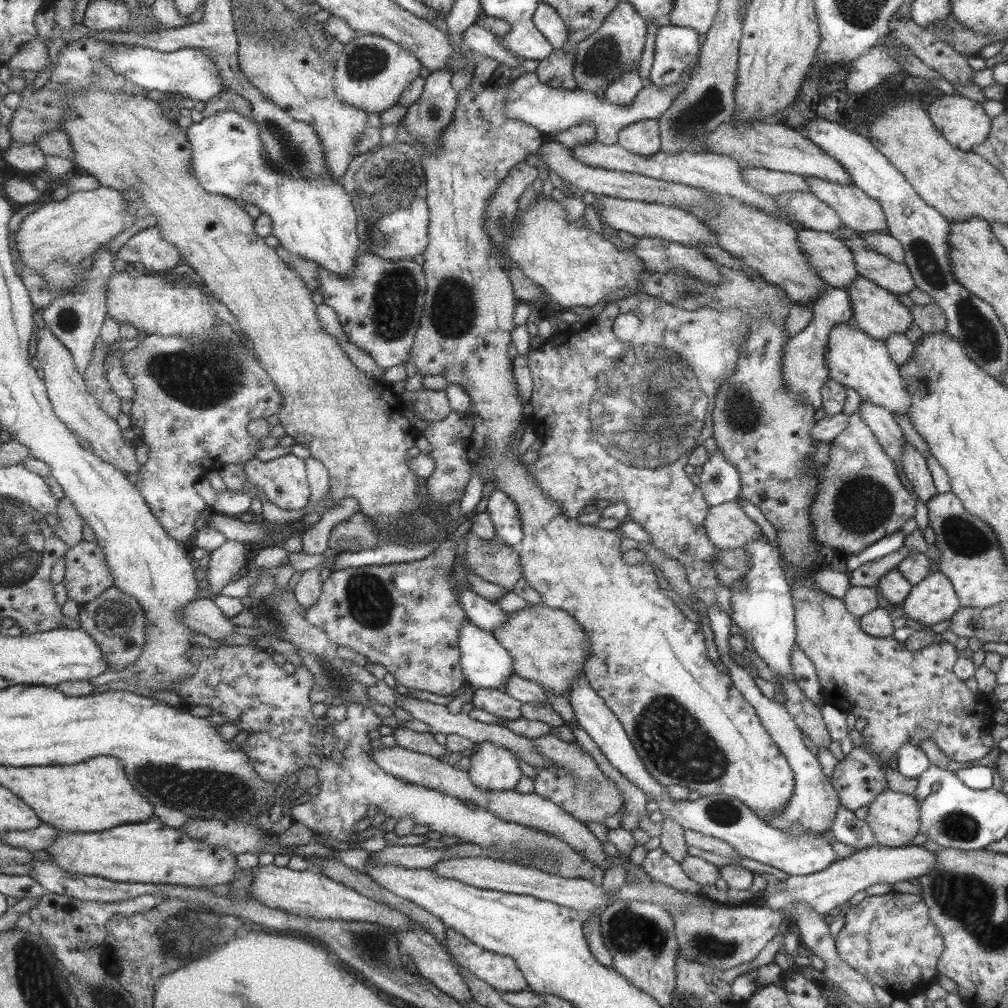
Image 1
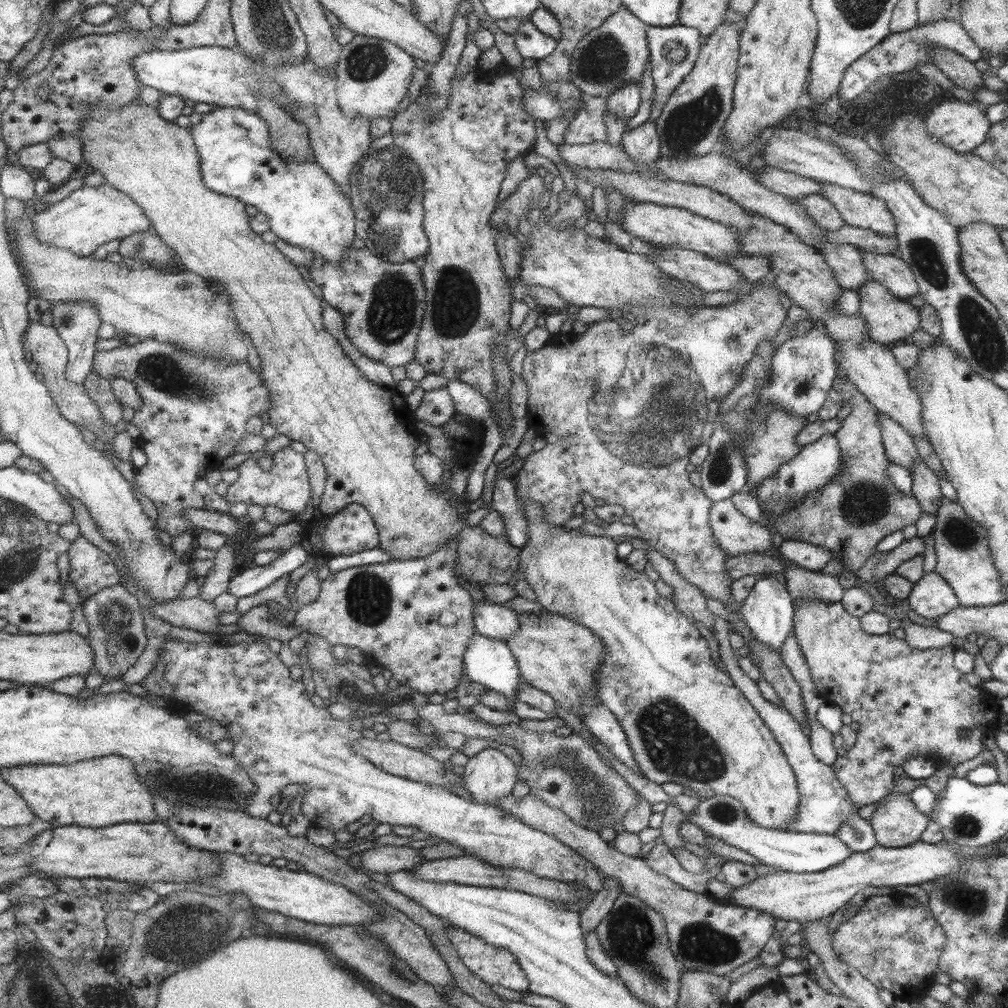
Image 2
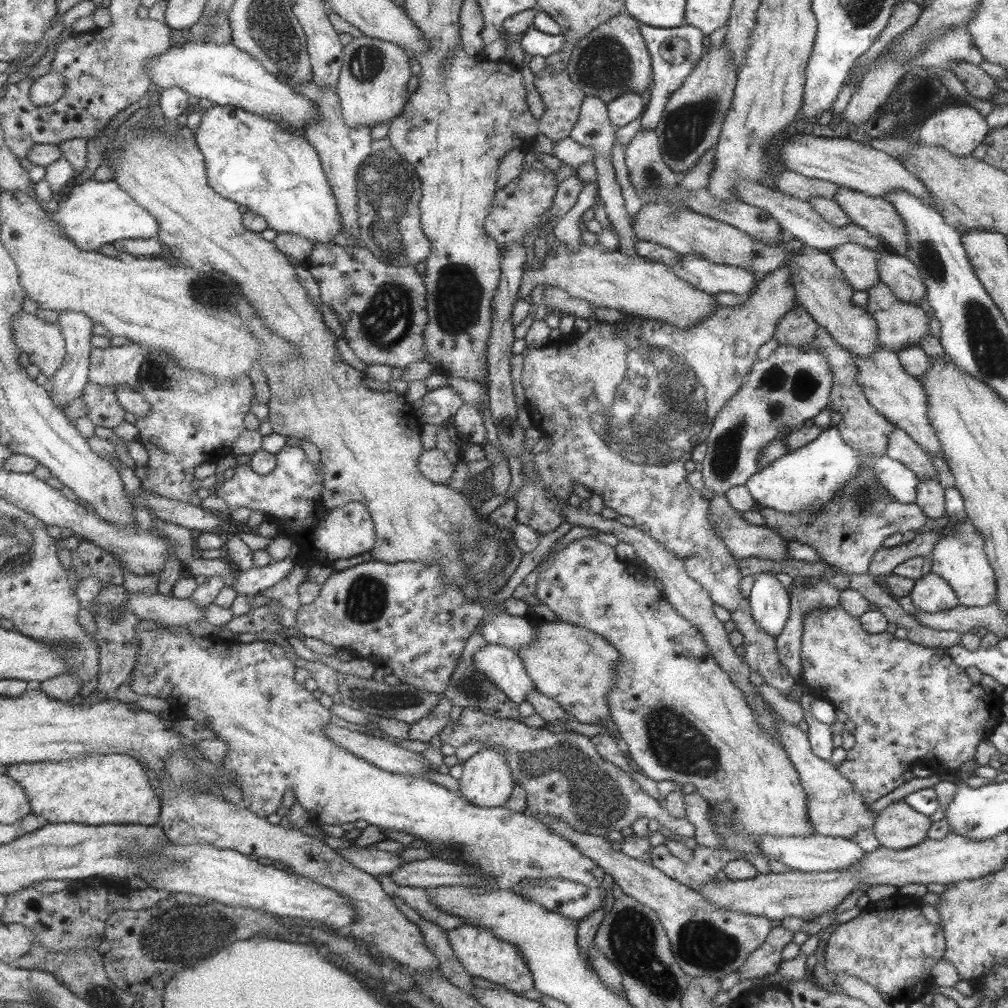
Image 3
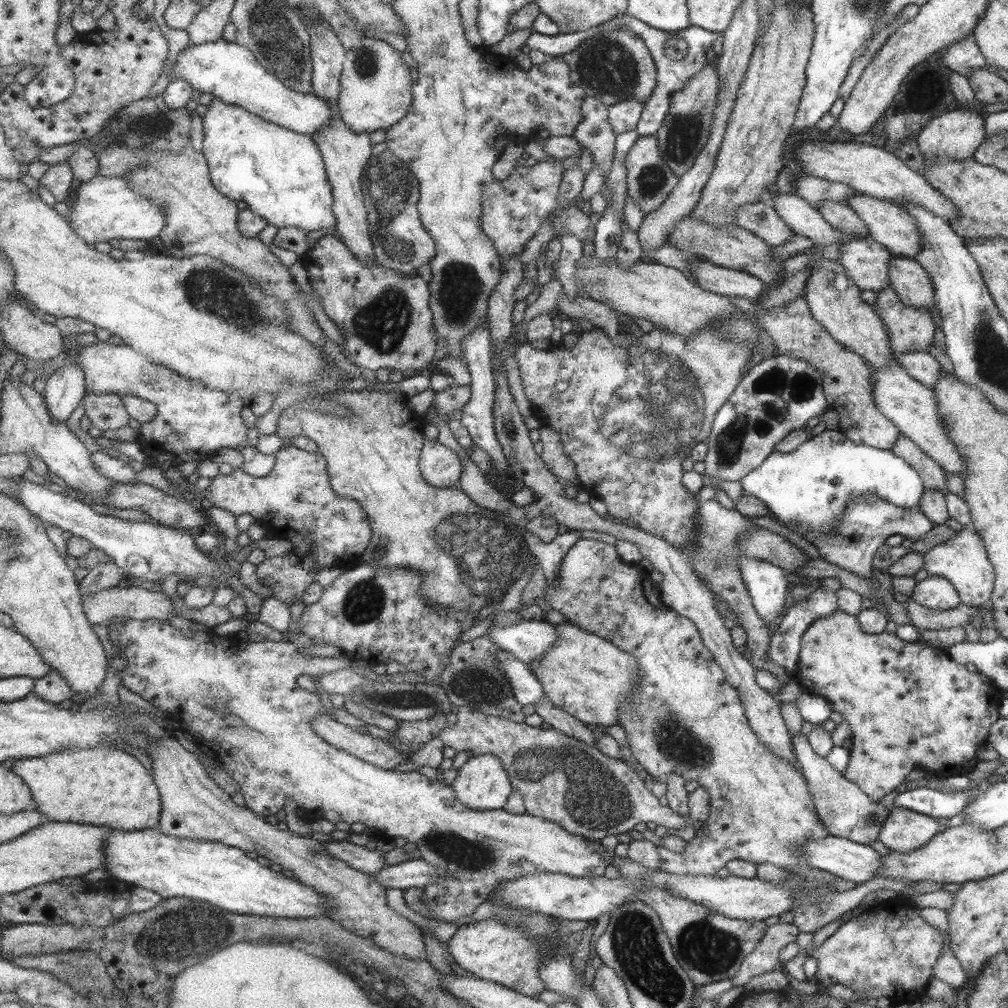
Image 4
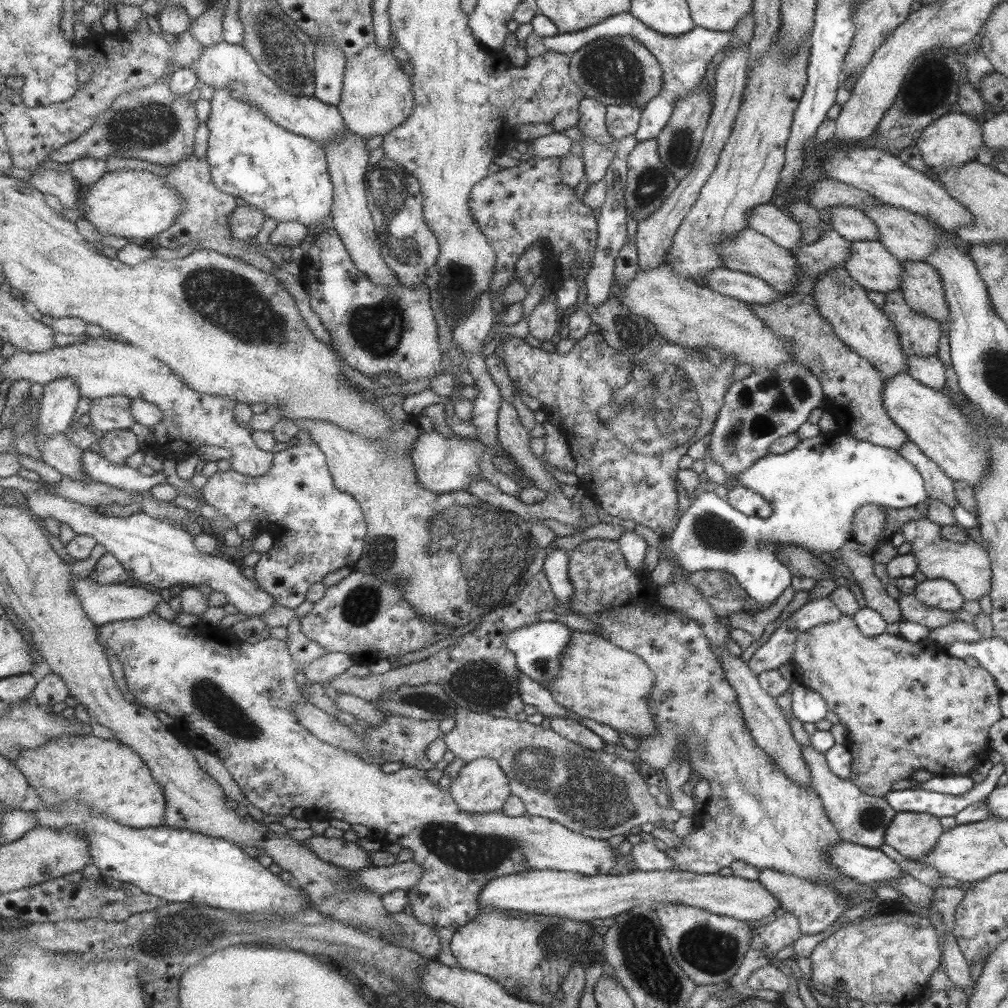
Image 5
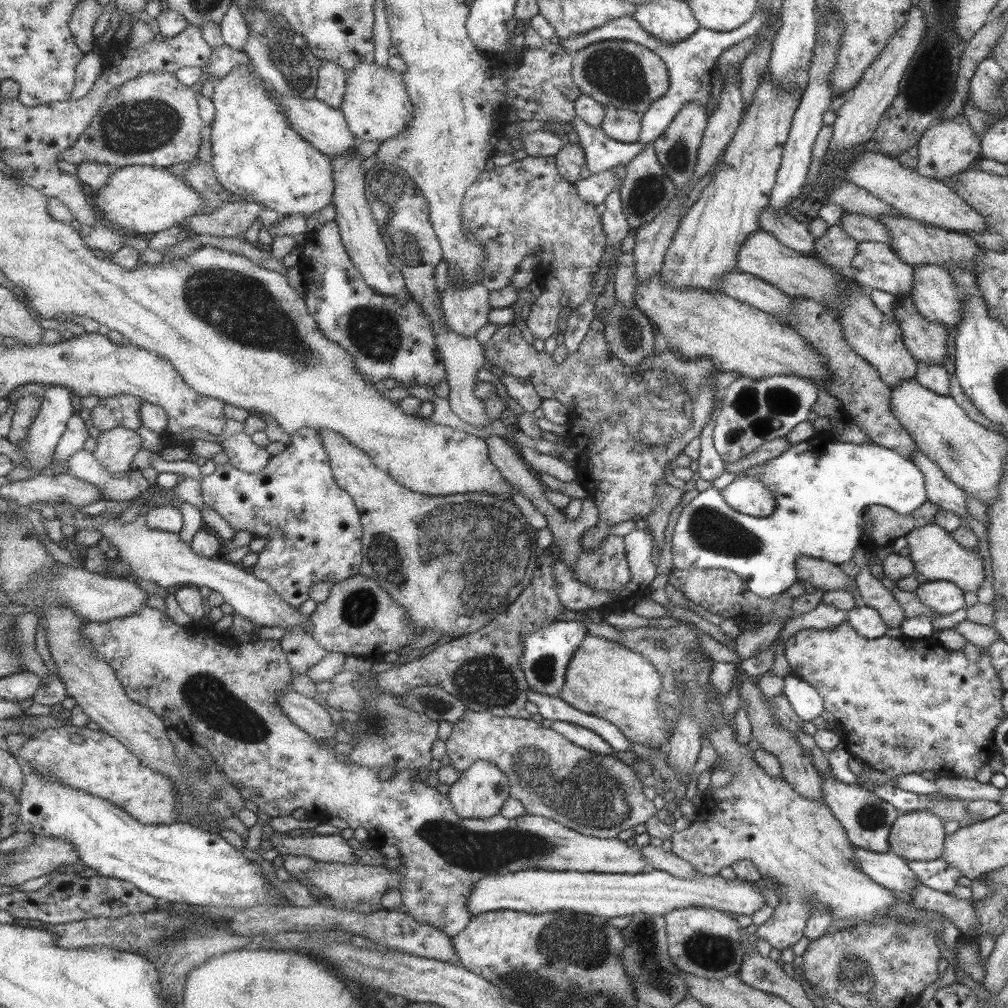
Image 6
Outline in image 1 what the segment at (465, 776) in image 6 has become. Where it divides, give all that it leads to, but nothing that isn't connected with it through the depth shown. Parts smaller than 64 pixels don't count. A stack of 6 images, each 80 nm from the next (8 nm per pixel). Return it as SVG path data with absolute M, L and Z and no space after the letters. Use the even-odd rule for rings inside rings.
M492 742L477 743L466 771L474 785L487 792L514 790L522 775L514 753Z

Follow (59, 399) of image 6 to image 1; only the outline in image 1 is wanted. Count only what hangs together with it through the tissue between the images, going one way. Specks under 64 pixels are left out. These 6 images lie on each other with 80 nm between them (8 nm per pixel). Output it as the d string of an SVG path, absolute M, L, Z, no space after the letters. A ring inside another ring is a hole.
M108 245L97 250L96 257L89 271L86 271L85 279L74 288L74 291L56 297L42 314L46 326L48 326L66 345L74 356L74 362L83 373L93 358L94 348L102 333L104 322L108 317L108 282L115 272L115 258L117 252L111 252Z

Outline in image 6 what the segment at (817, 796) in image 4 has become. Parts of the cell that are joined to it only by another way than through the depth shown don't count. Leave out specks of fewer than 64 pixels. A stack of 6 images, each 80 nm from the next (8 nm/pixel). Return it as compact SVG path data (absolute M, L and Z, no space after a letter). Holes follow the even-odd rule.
M820 776L823 784L822 800L830 807L835 820L842 825L843 832L852 844L862 849L869 849L873 852L884 853L889 851L888 832L896 819L896 808L893 808L888 802L881 800L871 790L856 783L843 783L839 779Z

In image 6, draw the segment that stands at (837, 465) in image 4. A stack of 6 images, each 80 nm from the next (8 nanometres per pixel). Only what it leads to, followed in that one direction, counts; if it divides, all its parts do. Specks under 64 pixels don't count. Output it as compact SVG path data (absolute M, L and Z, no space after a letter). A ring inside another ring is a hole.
M820 433L812 436L810 439L804 442L790 446L782 454L779 454L777 458L767 460L763 464L757 464L751 468L746 468L744 472L745 477L751 477L751 479L757 479L761 481L761 485L771 493L771 497L775 501L774 511L766 517L757 517L744 515L735 512L725 501L721 498L719 491L715 488L709 488L699 492L693 500L683 506L680 512L676 525L674 526L673 533L671 535L671 555L673 557L673 568L677 570L691 570L691 569L729 569L734 572L744 583L745 586L759 598L770 598L771 596L779 596L784 592L787 592L787 588L791 588L791 584L795 584L797 580L795 576L795 558L799 556L807 556L807 558L815 558L819 560L825 560L833 565L839 566L840 564L851 561L851 556L855 554L858 548L858 534L859 534L859 521L861 520L861 514L865 508L877 508L886 509L896 512L899 516L907 516L915 508L919 508L926 497L926 484L923 474L919 472L914 462L905 460L899 453L893 452L891 449L882 448L875 444L851 444L851 442L837 442L837 440L831 440L825 433Z

